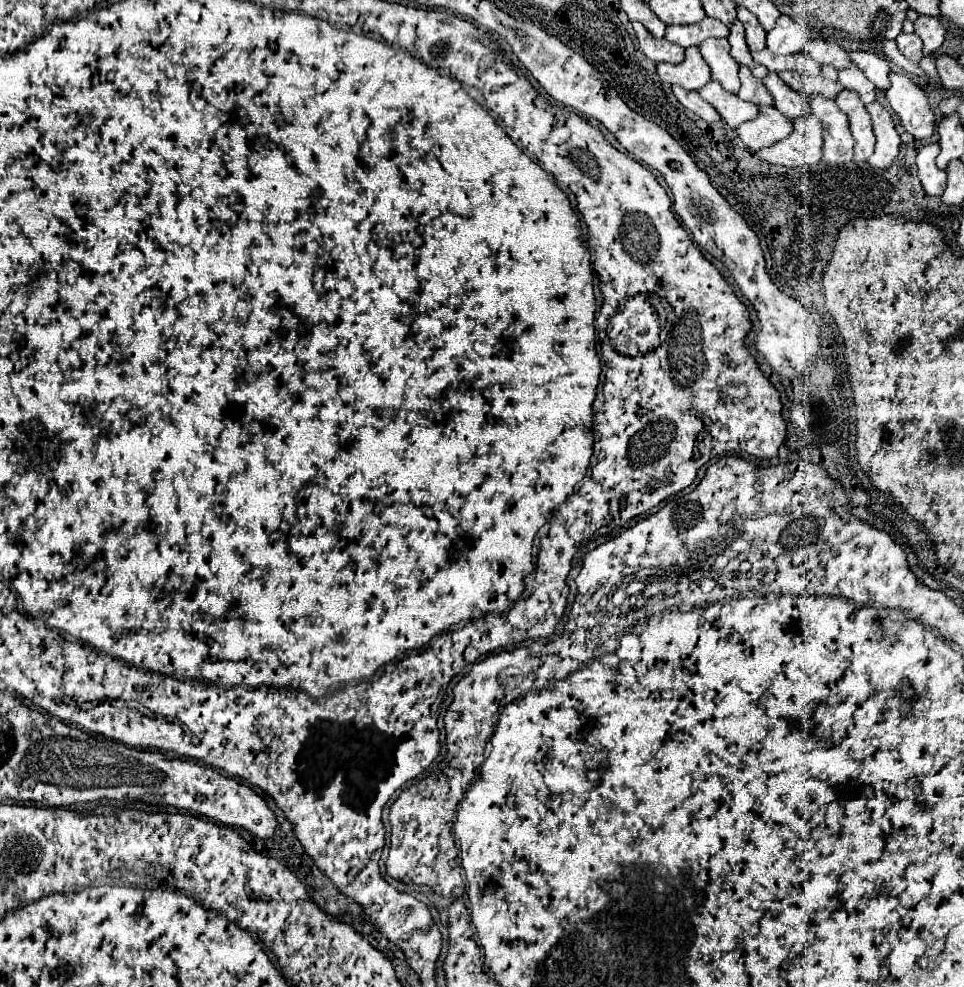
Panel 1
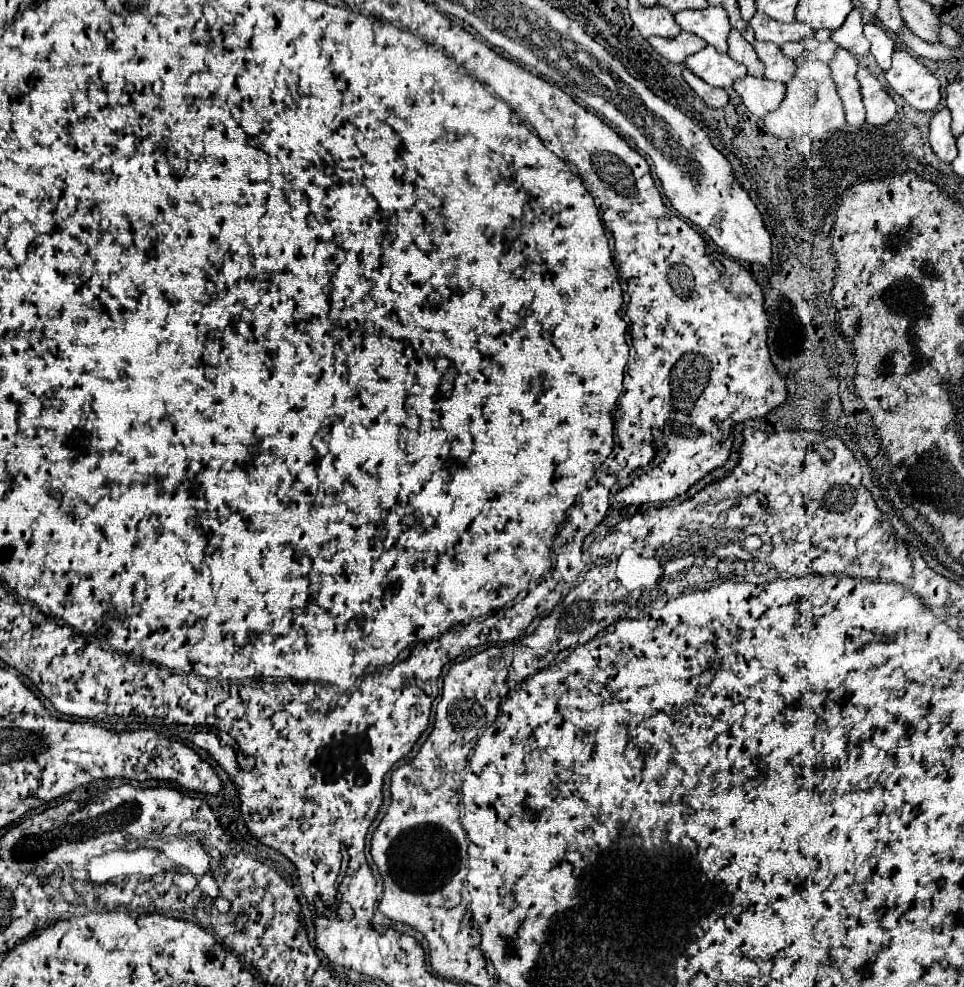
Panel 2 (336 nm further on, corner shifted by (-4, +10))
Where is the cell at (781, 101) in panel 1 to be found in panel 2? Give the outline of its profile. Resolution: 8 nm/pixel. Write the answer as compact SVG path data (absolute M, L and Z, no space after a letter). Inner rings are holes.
M755 41L753 43L759 59L765 65L765 77L771 81L787 83L787 79L795 77L795 61L785 57L775 43L769 41Z

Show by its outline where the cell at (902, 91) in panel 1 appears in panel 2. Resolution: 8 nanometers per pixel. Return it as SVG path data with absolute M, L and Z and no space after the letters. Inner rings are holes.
M907 51L893 53L893 65L885 73L891 89L919 111L935 111L941 101L939 81Z

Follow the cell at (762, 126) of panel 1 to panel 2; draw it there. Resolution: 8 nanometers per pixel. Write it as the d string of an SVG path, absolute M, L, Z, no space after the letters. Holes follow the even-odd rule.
M743 77L735 81L733 89L743 99L745 107L759 119L763 119L767 113L775 111L785 95L785 85L775 83L769 79L755 79L755 77Z

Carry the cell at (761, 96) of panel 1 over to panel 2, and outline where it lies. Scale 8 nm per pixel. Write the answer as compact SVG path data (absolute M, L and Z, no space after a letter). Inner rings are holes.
M735 29L729 33L729 57L743 63L751 77L763 77L763 63L759 63L755 49Z

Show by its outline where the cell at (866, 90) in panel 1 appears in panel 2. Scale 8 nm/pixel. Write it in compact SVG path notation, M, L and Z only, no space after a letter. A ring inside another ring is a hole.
M853 9L851 15L847 15L845 23L831 33L831 41L837 47L847 49L855 57L863 57L869 53L869 41L863 35L863 23L861 23L861 13L859 9Z

